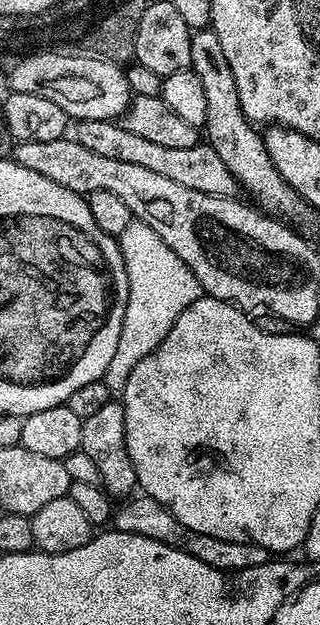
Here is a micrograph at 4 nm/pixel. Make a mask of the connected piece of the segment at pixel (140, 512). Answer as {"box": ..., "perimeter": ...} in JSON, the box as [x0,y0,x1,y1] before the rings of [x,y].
{"box":[112,495,272,573],"perimeter":[[[134,495],[123,500],[117,506],[112,517],[112,525],[117,532],[144,535],[144,539],[156,539],[168,547],[176,547],[196,559],[200,563],[208,563],[208,567],[216,567],[220,571],[235,573],[244,571],[248,567],[260,567],[265,561],[271,560],[272,555],[264,547],[252,543],[232,543],[228,539],[215,539],[212,535],[200,535],[200,531],[192,531],[172,515],[172,511],[165,509],[156,499],[145,495]]]}

